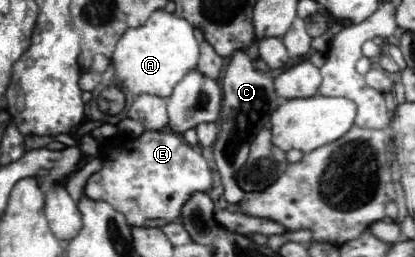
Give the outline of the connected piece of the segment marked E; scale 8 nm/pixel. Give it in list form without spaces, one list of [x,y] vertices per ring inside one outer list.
[[[145,130],[137,138],[121,138],[117,150],[111,156],[103,156],[101,170],[89,176],[83,192],[91,200],[109,202],[117,212],[125,216],[129,226],[165,226],[181,218],[181,208],[195,192],[207,192],[209,188],[211,188],[209,162],[195,148],[191,148],[175,132]]]

